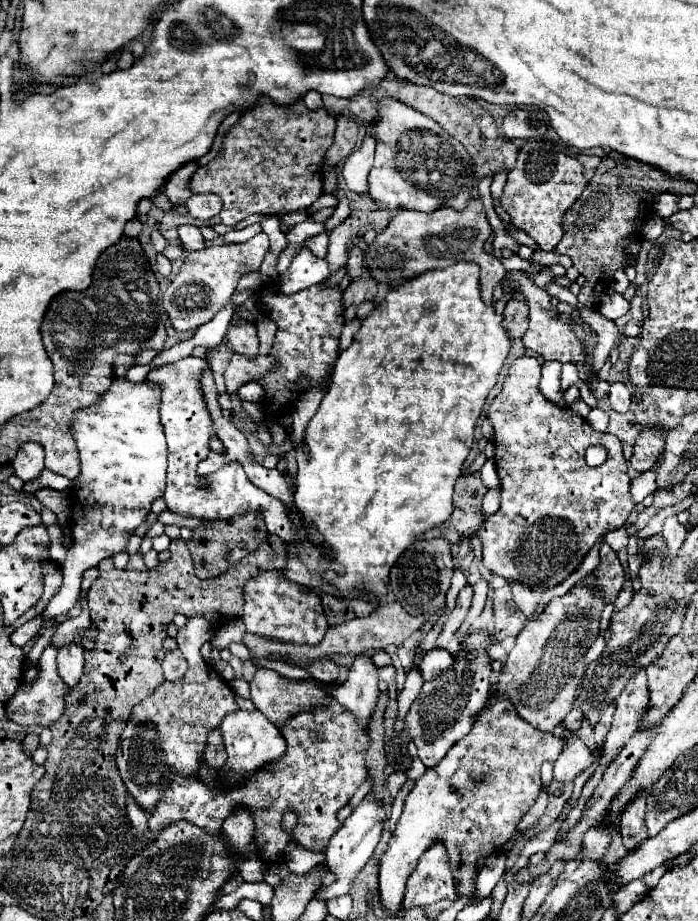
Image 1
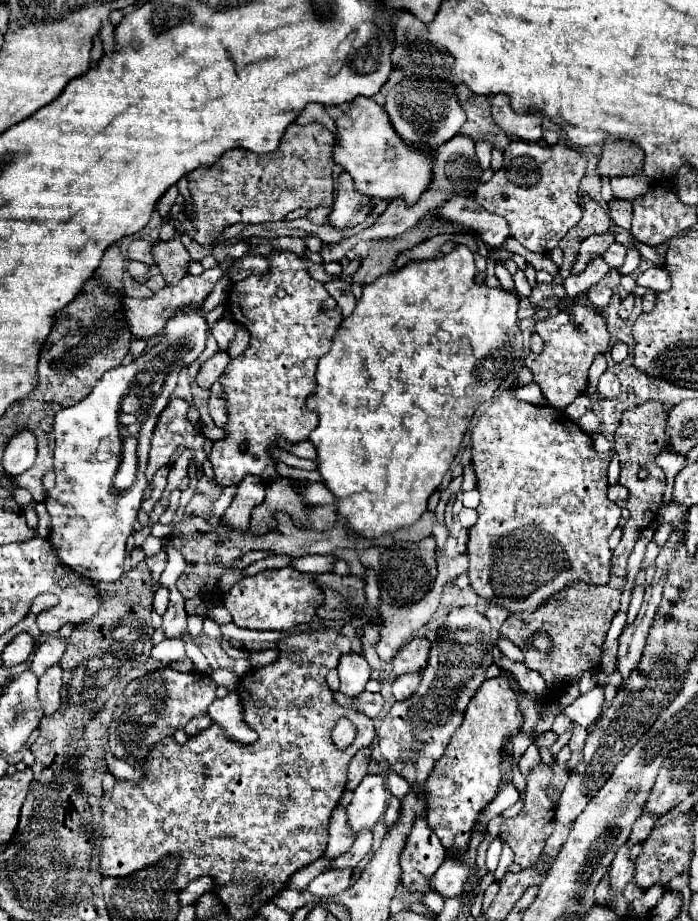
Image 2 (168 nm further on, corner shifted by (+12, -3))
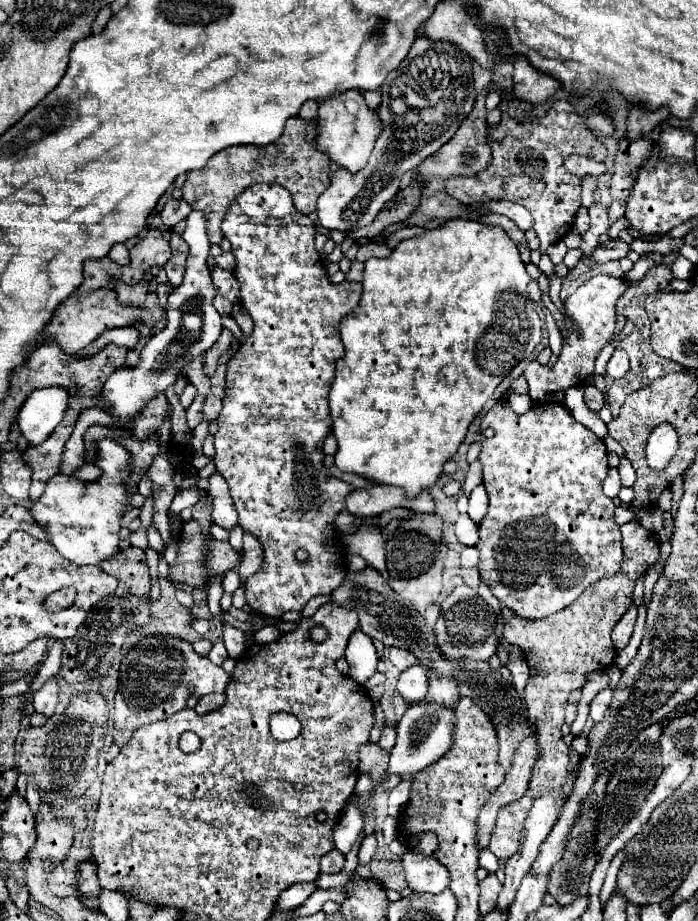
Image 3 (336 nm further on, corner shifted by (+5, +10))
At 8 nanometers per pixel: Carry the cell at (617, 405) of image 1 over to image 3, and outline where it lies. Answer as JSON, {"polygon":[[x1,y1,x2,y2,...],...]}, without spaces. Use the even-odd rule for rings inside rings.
{"polygon":[[616,349,614,355,610,357,608,361,608,369,606,369,606,375,612,377,612,379,620,379,628,373,628,355,626,351,622,349]]}

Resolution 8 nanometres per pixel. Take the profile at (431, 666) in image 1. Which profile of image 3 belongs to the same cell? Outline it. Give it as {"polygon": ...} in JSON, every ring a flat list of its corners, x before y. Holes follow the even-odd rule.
{"polygon":[[414,665,414,667,408,667,406,671,402,671,400,677,398,677,396,689,406,701,420,701,426,695,426,689,428,689,426,667]]}

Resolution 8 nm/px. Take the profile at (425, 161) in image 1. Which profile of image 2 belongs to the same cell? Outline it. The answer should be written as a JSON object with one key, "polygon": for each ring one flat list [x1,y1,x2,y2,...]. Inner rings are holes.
{"polygon":[[357,96,349,104,349,110,335,118,335,126,337,146,333,150,333,160,353,178,359,192,381,200,403,196,409,206,417,202,419,194,423,194,425,186,429,186,429,166,433,166,431,150,409,150,409,146,405,146,405,142,393,134,393,126,389,126,389,116,385,114,383,106,365,96]]}

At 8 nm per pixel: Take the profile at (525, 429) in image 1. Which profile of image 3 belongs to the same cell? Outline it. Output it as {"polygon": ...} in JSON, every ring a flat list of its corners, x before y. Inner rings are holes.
{"polygon":[[502,397,482,417,476,441,482,443,478,461,484,467,484,487,490,499,488,513,478,525,478,573,504,607,526,619,546,617,574,603,598,579,620,571,622,545,620,527,614,521,616,505,602,493,602,481,610,469,606,445,576,421,564,403,534,401,524,415,516,415,510,401],[488,427,496,431,492,439,484,437,484,429]]}

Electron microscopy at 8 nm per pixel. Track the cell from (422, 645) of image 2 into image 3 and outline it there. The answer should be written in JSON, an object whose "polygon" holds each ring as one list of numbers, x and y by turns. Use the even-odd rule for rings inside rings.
{"polygon":[[390,647,390,661,400,669,408,669,412,665,416,665,416,657,412,657,412,653,408,653,408,649,400,649,400,647]]}

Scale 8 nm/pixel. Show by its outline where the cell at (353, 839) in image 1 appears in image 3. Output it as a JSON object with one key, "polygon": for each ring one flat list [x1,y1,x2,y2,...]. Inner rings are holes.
{"polygon":[[420,703,420,705,408,707,404,717,396,725,398,739,390,753,388,771,380,777,378,785,386,787,388,775,392,775,392,773,418,773,424,767,428,767,430,763,438,761,452,745,452,719,454,719,454,711,444,709,436,703]]}

